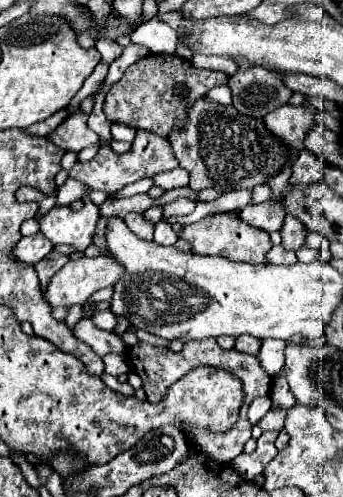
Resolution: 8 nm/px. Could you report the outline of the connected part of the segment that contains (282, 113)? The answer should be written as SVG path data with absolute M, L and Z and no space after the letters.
M310 104L280 106L264 116L264 126L284 144L292 154L304 150L304 136L308 126L316 124L318 110Z

